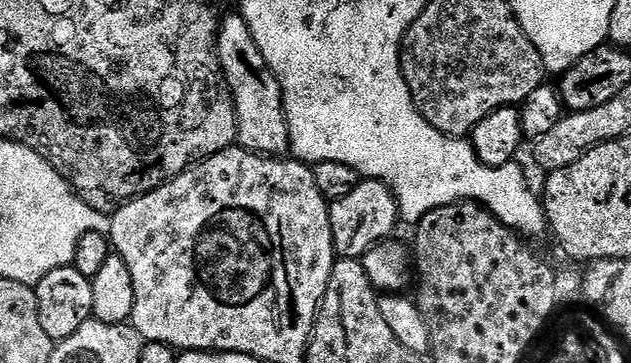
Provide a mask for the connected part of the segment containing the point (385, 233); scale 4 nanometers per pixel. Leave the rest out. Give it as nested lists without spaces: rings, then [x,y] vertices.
[[[359,179],[358,184],[345,198],[329,201],[332,222],[332,242],[334,254],[338,258],[361,260],[368,250],[389,241],[394,227],[400,224],[398,199],[390,192],[387,184],[379,180]]]

